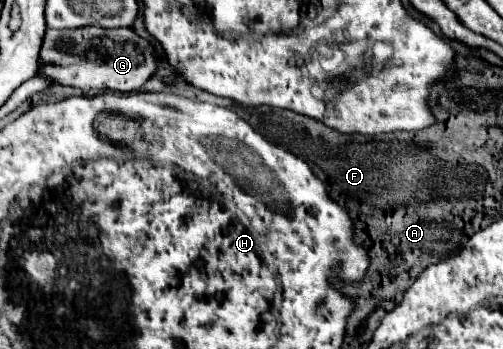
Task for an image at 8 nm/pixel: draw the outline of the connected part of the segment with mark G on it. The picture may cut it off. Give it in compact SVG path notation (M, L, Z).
M80 27L80 29L46 29L42 47L42 75L54 83L80 87L80 89L112 89L130 93L152 77L158 67L158 57L152 45L138 37L132 29L104 29L104 27Z

